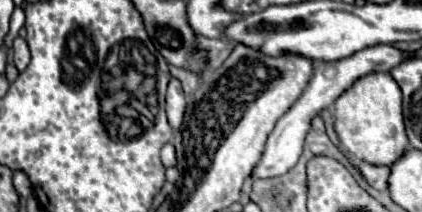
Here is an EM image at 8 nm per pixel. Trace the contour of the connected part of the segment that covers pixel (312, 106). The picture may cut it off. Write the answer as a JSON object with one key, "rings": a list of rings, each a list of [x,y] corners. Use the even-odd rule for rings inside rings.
{"rings":[[[372,46],[370,50],[362,50],[358,54],[352,54],[350,58],[342,58],[336,62],[316,62],[314,64],[314,76],[308,82],[306,90],[302,92],[302,96],[296,100],[296,104],[278,120],[276,128],[272,130],[272,134],[268,136],[268,144],[266,150],[258,162],[258,166],[252,170],[252,174],[256,178],[272,178],[272,176],[280,176],[286,174],[300,158],[302,154],[302,146],[304,146],[304,138],[310,130],[312,118],[320,116],[320,112],[324,108],[330,108],[336,98],[346,92],[358,78],[372,74],[372,72],[386,72],[392,70],[394,66],[398,66],[404,60],[404,54],[392,46]],[[318,68],[318,74],[316,74]]]}

